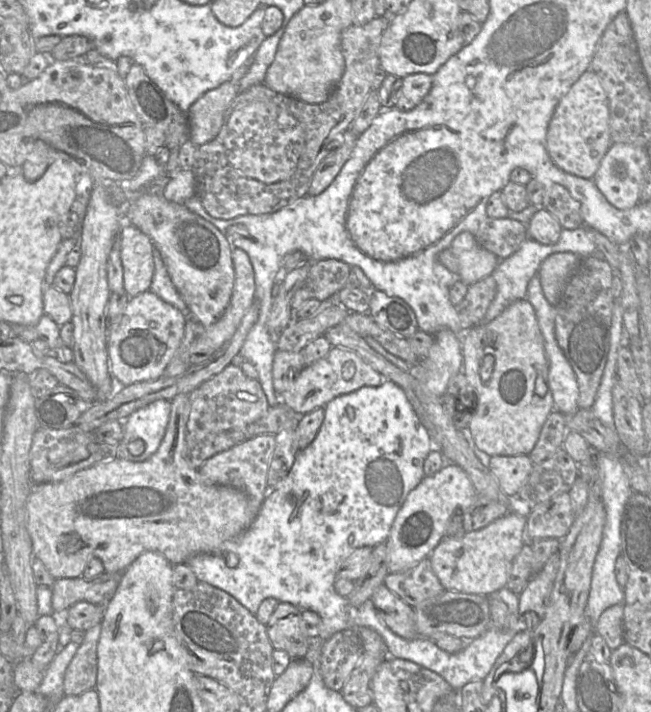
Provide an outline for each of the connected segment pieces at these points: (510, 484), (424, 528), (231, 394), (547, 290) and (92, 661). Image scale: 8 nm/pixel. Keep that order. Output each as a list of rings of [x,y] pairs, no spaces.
[[[528,455],[490,456],[488,468],[495,476],[501,490],[509,498],[517,498],[517,494],[527,481],[533,462]]]
[[[443,457],[443,467],[431,476],[424,476],[409,492],[399,509],[388,539],[387,565],[390,573],[401,572],[430,556],[446,536],[448,523],[457,512],[466,511],[476,500],[476,492],[466,472]]]
[[[235,363],[203,382],[189,394],[190,413],[186,424],[185,458],[198,469],[213,455],[245,441],[246,427],[268,410],[267,397],[257,379],[247,377]]]
[[[559,252],[548,256],[540,265],[540,284],[544,296],[551,305],[558,304],[568,279],[582,258],[571,252]]]
[[[101,624],[85,631],[84,640],[65,671],[65,695],[79,695],[95,688],[98,672],[97,646],[100,633]]]

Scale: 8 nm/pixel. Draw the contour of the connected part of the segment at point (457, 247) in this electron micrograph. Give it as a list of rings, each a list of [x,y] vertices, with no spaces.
[[[468,231],[458,234],[449,249],[459,264],[457,278],[466,285],[472,285],[490,276],[498,265],[497,256],[483,248]]]

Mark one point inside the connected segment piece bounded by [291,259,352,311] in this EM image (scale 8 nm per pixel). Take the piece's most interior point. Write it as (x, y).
(326, 278)

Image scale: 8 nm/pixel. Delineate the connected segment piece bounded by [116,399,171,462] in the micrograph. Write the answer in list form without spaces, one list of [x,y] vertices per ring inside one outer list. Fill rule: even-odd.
[[[156,400],[135,410],[124,420],[124,435],[118,444],[116,457],[133,462],[142,462],[151,457],[159,448],[169,422],[171,401]],[[141,439],[145,449],[140,455],[132,455],[128,445],[132,440]]]

